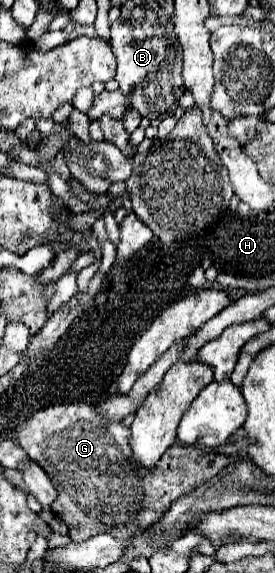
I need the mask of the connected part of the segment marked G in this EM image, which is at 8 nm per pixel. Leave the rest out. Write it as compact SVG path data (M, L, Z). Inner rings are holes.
M85 402L55 403L41 408L16 427L16 432L18 444L50 476L58 492L52 512L64 520L74 542L104 532L122 540L138 536L178 496L198 488L198 484L210 480L210 476L216 476L226 466L226 458L216 450L174 444L160 458L158 466L142 468L128 444L130 428L122 422L104 420L95 406Z

